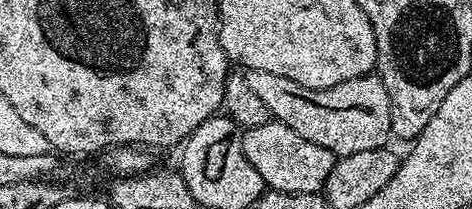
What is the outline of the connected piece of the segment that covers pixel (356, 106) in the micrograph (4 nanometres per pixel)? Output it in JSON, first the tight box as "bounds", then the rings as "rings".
{"bounds":[245,70,391,158],"rings":[[[246,70],[245,76],[248,87],[264,100],[273,121],[282,122],[292,132],[300,132],[304,140],[328,148],[338,158],[380,150],[389,143],[386,141],[391,141],[390,97],[377,73],[344,80],[323,90],[304,88],[292,80],[284,80],[284,76],[272,76],[272,72]]]}

